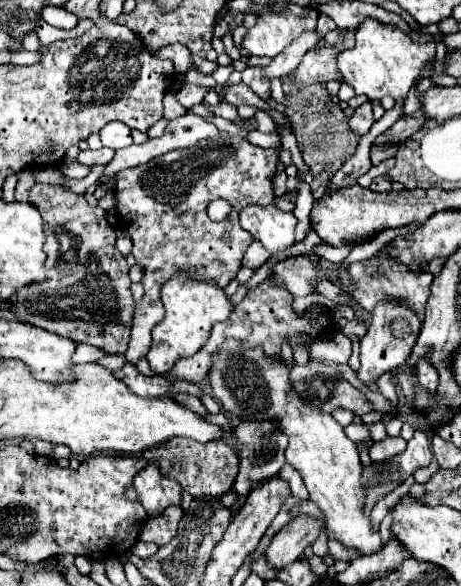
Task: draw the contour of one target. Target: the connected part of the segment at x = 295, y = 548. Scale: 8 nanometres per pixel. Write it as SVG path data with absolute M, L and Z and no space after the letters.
M301 515L291 519L283 531L279 531L267 551L263 553L263 557L267 559L267 563L271 563L273 569L283 569L289 563L297 561L303 555L303 549L307 545L311 545L319 535L319 523L313 517Z

